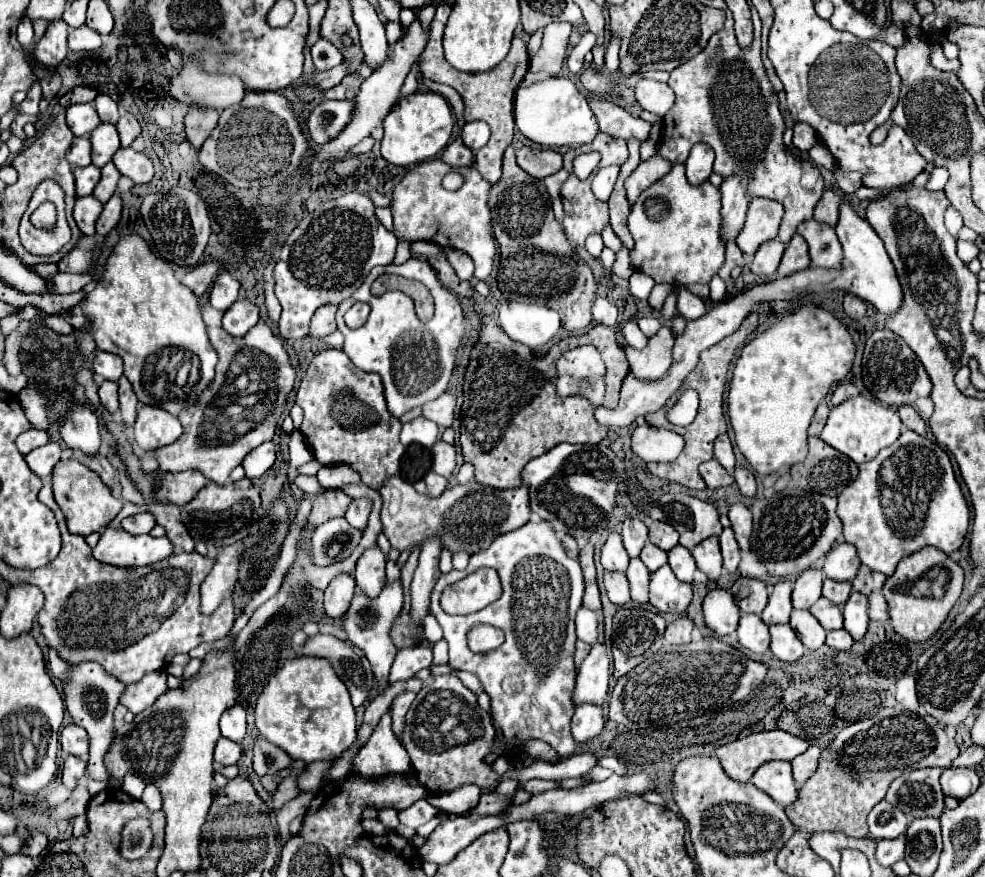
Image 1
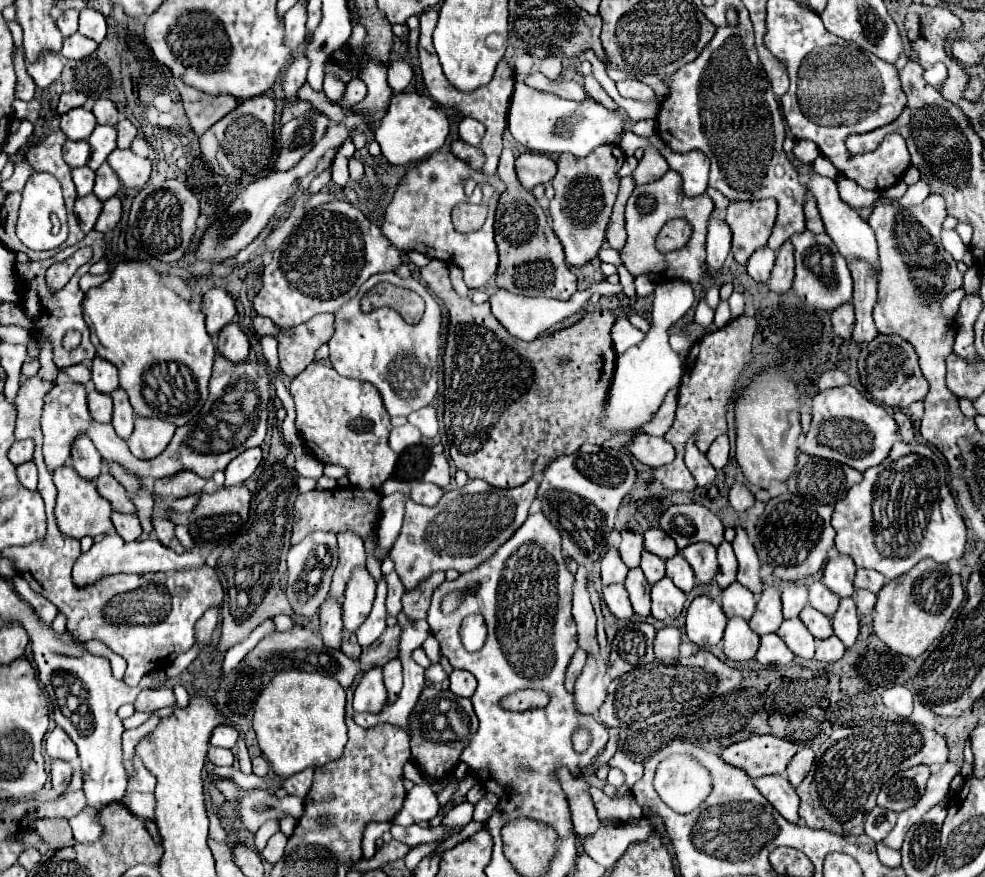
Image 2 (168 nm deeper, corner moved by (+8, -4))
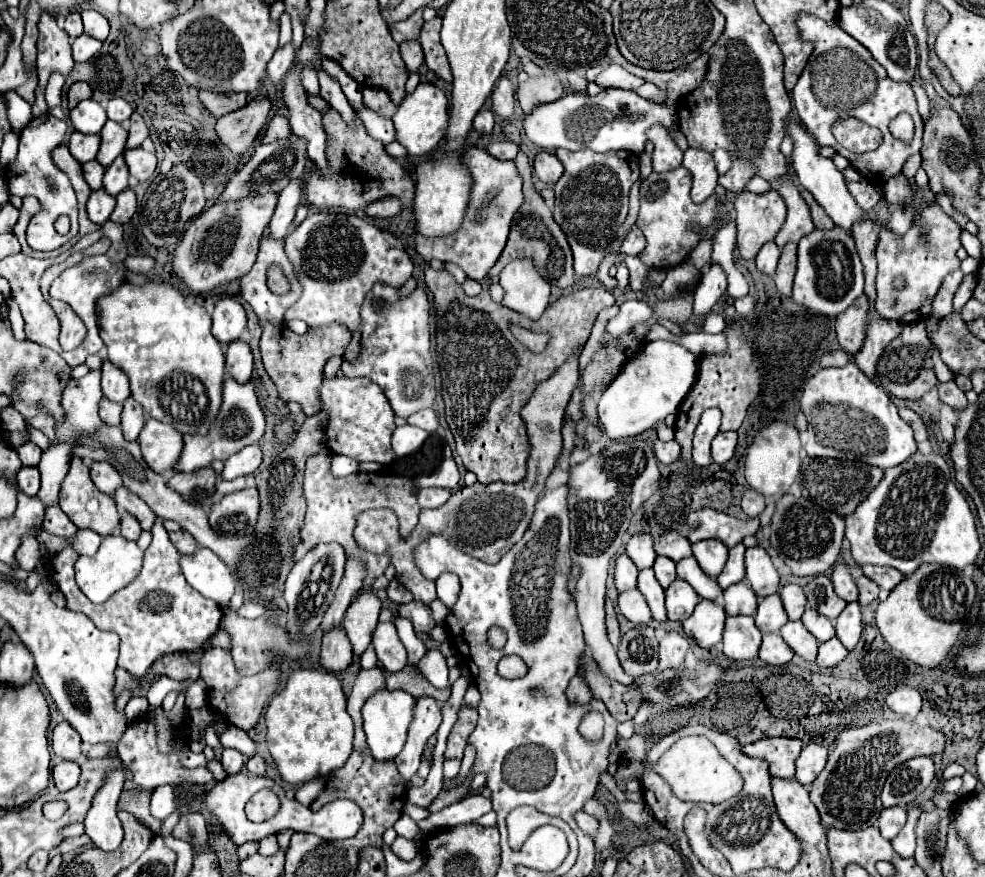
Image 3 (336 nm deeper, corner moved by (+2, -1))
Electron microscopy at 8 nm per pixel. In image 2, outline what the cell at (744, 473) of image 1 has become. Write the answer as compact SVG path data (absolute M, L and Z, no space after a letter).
M735 484L731 490L729 490L729 502L731 506L737 510L737 512L745 512L749 510L753 504L755 504L755 498L753 498L753 492L743 486L743 484Z

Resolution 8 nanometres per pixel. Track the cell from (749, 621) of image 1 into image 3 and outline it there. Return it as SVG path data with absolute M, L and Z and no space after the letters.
M737 615L727 617L723 633L723 653L727 659L745 661L757 657L761 647L761 631L755 627L753 617Z

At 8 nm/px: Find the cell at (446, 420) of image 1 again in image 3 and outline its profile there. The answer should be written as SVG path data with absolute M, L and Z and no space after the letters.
M421 409L417 413L413 413L409 419L407 419L409 425L415 425L415 427L421 427L429 433L435 433L437 427L439 427L439 421L437 421L437 415L433 409Z

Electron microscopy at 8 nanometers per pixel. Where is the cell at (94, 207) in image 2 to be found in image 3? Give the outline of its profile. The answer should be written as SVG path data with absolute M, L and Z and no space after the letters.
M99 189L99 191L93 191L87 201L87 215L93 223L103 225L109 219L113 207L115 207L115 197L107 195L105 189Z

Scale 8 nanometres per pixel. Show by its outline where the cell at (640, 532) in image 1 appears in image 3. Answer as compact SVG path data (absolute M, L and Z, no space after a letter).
M635 533L625 545L625 551L639 569L653 567L653 561L657 557L657 553L653 551L653 539L647 533Z

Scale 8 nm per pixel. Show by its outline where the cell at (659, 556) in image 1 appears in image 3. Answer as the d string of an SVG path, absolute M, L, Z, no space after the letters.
M657 557L655 559L655 565L653 565L653 571L655 571L655 577L659 581L659 585L665 589L667 585L671 585L671 581L677 579L677 573L675 573L675 563L667 557Z

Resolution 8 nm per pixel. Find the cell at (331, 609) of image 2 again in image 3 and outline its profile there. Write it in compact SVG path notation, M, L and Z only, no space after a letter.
M341 625L335 629L329 629L327 635L323 637L323 647L321 647L323 667L331 673L345 671L347 665L351 663L351 657L353 657L353 649L345 629Z

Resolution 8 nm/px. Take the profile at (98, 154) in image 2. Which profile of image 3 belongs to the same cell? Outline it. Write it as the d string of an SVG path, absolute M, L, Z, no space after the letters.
M107 121L101 129L101 147L97 153L97 159L103 167L107 167L117 155L125 151L125 139L127 139L127 129L121 123Z

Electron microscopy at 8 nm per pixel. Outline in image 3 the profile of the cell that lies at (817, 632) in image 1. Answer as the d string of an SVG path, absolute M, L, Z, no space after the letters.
M789 621L781 627L781 635L787 641L787 645L801 655L807 661L815 661L817 657L817 647L819 641L805 629L805 625L801 621Z

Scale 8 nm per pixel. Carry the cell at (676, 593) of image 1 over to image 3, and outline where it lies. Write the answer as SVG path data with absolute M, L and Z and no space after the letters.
M675 579L665 589L665 607L667 607L667 619L669 621L687 619L693 613L697 603L699 603L697 593L681 579Z

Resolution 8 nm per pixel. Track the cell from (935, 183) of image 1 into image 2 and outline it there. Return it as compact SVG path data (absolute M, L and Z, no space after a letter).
M919 180L917 184L909 186L909 190L905 192L905 196L903 196L903 198L899 198L899 200L897 200L897 204L899 204L899 206L913 206L913 204L921 204L929 194L931 194L931 192L929 192L929 186L927 186L923 180Z

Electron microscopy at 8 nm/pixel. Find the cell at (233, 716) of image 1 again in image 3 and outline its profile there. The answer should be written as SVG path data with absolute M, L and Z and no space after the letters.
M229 725L221 735L219 735L219 741L223 747L231 747L231 749L237 749L241 751L243 755L251 757L255 755L255 741L243 731L243 729L237 729L233 725Z

